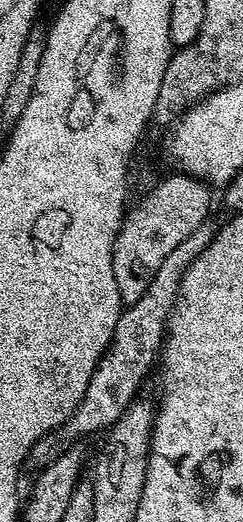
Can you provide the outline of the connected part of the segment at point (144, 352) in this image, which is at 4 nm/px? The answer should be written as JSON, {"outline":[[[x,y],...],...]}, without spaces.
{"outline":[[[215,214],[207,215],[193,231],[187,239],[181,243],[170,253],[159,270],[155,273],[152,282],[150,282],[145,294],[134,304],[124,307],[118,316],[117,324],[114,326],[114,332],[111,335],[110,346],[104,353],[102,359],[99,360],[95,367],[94,374],[91,375],[89,386],[86,387],[85,398],[77,406],[77,410],[63,423],[53,431],[46,432],[30,450],[28,461],[35,468],[47,467],[56,461],[69,447],[72,447],[81,436],[87,436],[100,430],[106,431],[115,424],[117,418],[124,413],[131,402],[138,395],[138,388],[142,384],[145,376],[148,374],[151,366],[154,367],[158,359],[160,350],[162,349],[163,338],[166,336],[167,319],[174,309],[178,297],[182,289],[182,282],[185,270],[193,263],[201,251],[209,246],[213,238],[220,232],[223,222],[222,219],[215,217]]]}

